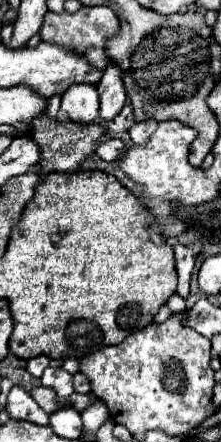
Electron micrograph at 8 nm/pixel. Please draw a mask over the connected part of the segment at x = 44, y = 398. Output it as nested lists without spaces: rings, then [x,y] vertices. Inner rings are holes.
[[[36,386],[36,388],[30,390],[30,394],[32,394],[32,398],[38,402],[38,406],[40,406],[42,410],[46,410],[48,414],[56,408],[56,394],[54,394],[54,390],[44,388],[44,386]]]

